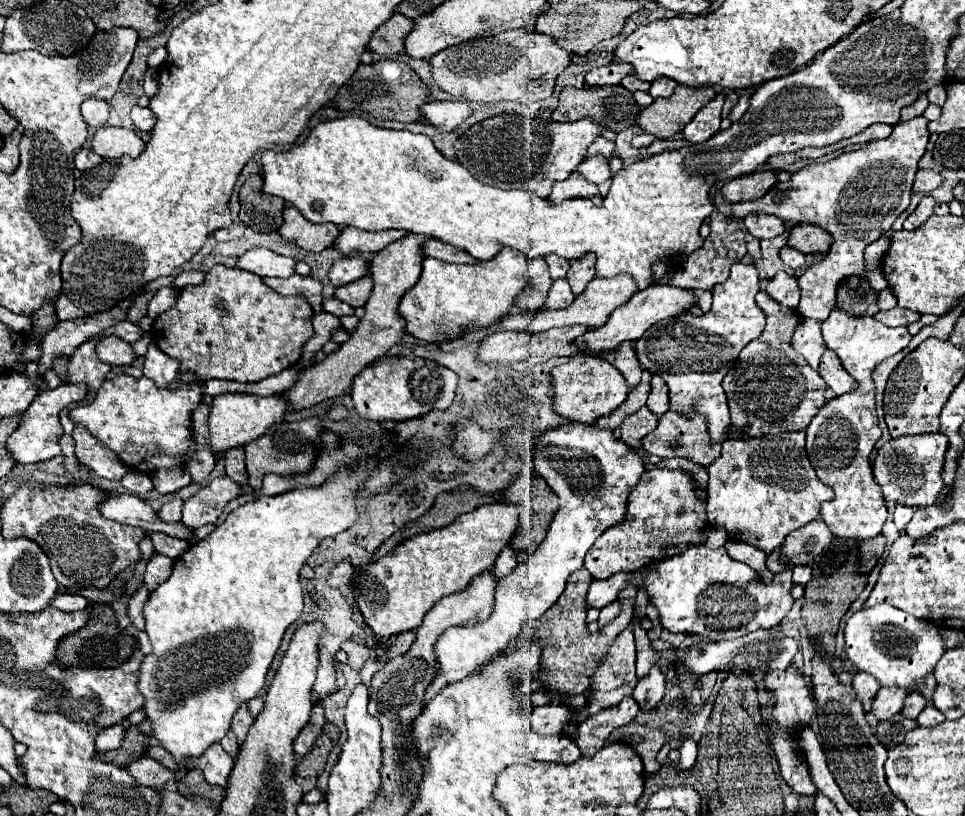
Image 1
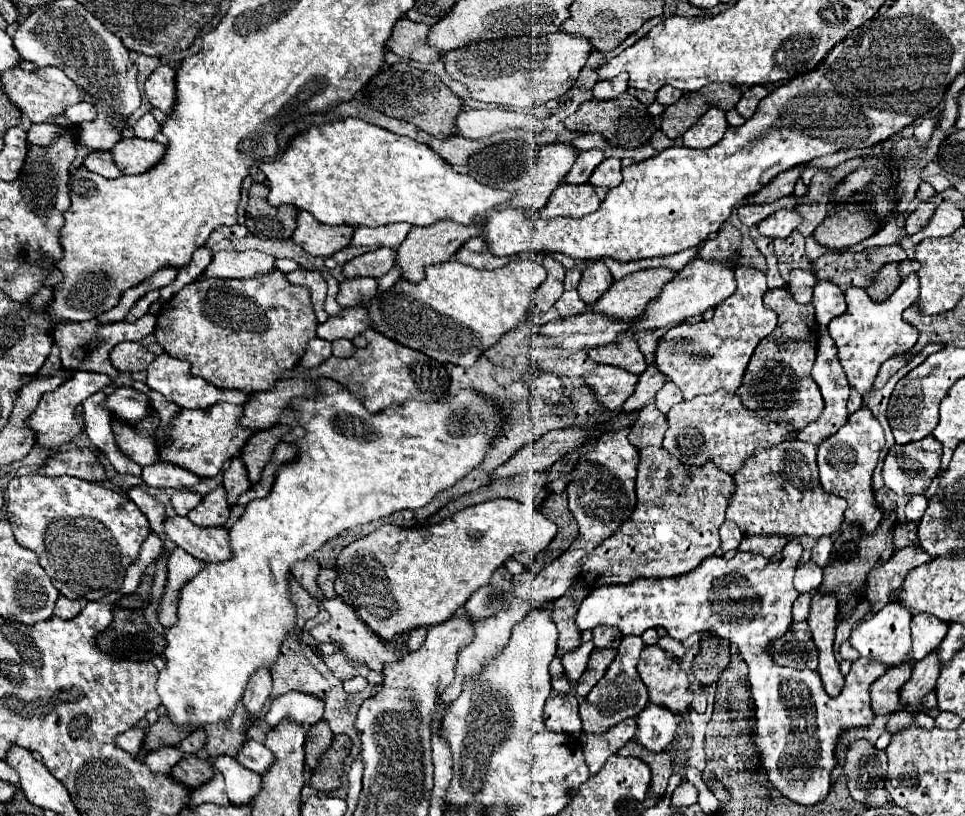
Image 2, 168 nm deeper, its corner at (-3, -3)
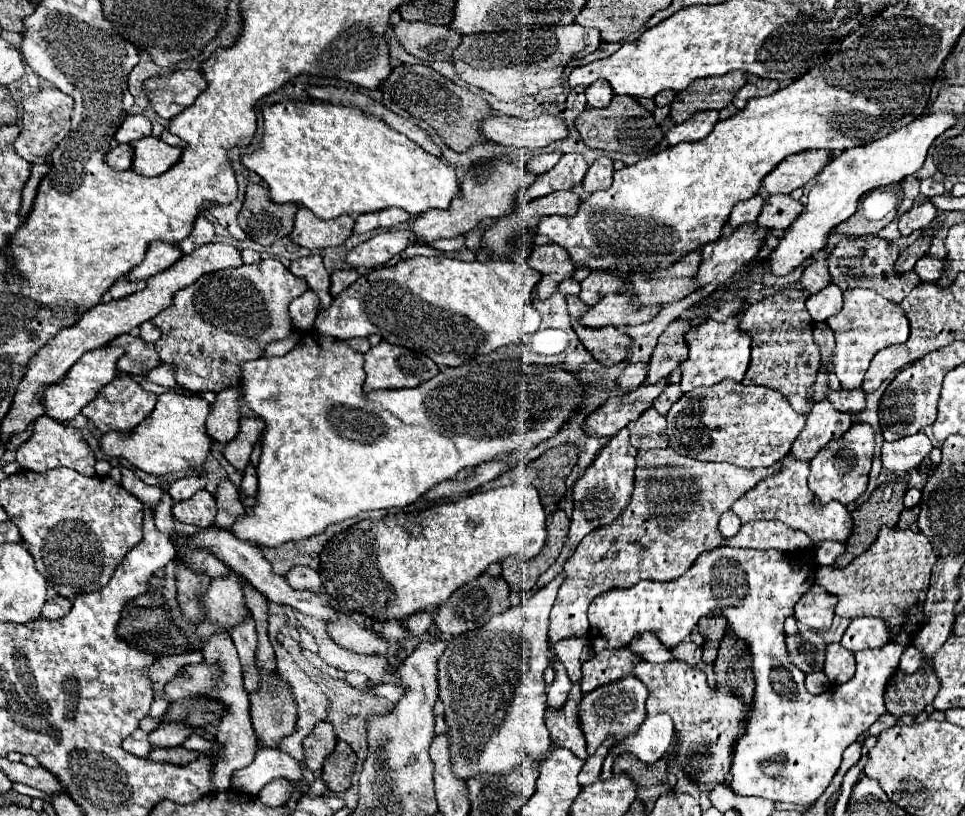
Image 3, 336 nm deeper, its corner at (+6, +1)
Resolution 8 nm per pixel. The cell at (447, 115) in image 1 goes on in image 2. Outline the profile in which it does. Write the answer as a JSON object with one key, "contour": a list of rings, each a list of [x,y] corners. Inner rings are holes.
{"contour":[[[465,109],[455,117],[455,129],[469,139],[481,139],[503,129],[525,129],[535,137],[541,133],[543,125],[539,119],[523,113],[503,109]]]}

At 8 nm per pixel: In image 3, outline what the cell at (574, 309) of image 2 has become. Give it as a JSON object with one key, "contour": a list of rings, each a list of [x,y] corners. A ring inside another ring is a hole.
{"contour":[[[566,297],[566,303],[568,303],[568,313],[572,315],[572,317],[576,317],[576,319],[580,319],[590,307],[588,305],[584,305],[582,301],[580,301],[580,297]]]}

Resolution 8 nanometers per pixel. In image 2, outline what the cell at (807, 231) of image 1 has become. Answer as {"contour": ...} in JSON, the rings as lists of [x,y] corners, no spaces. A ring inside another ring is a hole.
{"contour":[[[850,203],[837,213],[827,215],[813,231],[813,239],[831,251],[841,251],[871,237],[877,229],[879,225],[869,219],[869,213],[861,205]]]}

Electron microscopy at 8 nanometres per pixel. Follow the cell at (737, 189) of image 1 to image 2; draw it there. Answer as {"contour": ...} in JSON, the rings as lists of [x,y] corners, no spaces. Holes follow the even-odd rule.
{"contour":[[[793,167],[793,169],[779,173],[775,179],[771,179],[771,183],[761,187],[761,191],[751,197],[753,203],[771,203],[771,201],[777,201],[785,195],[791,195],[799,175],[801,175],[801,167]]]}

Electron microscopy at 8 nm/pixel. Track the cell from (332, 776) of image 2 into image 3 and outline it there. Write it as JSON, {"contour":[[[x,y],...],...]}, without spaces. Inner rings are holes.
{"contour":[[[338,741],[334,755],[330,755],[330,759],[326,759],[324,769],[322,769],[322,779],[330,791],[342,793],[352,785],[350,779],[352,779],[356,761],[358,761],[358,757],[352,751],[352,747],[344,741]]]}

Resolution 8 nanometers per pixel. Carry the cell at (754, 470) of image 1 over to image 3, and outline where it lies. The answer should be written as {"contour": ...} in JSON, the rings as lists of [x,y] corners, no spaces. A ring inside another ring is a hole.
{"contour":[[[784,457],[786,459],[786,467],[770,477],[764,479],[764,483],[758,483],[758,487],[754,487],[750,493],[746,493],[742,499],[738,499],[732,505],[732,511],[740,517],[742,523],[750,523],[750,521],[758,521],[758,519],[776,519],[786,523],[788,527],[800,529],[806,535],[810,535],[812,543],[820,543],[820,541],[842,541],[846,543],[846,539],[852,535],[852,515],[848,513],[848,509],[842,503],[830,503],[826,507],[814,507],[814,495],[806,485],[806,475],[808,475],[808,463],[794,463],[794,459]]]}

